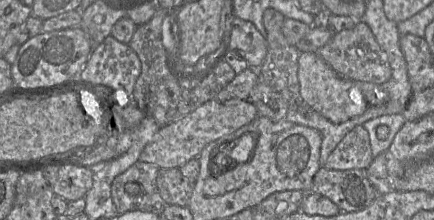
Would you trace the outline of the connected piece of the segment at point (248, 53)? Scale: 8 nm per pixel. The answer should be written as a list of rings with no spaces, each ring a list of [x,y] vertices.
[[[237,16],[232,22],[231,50],[239,53],[251,68],[259,68],[267,53],[267,42],[255,25]]]

